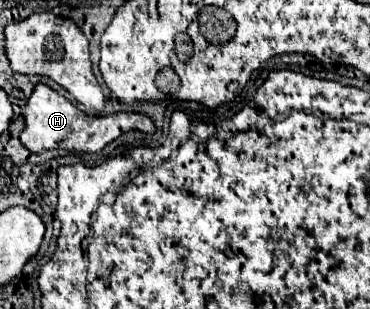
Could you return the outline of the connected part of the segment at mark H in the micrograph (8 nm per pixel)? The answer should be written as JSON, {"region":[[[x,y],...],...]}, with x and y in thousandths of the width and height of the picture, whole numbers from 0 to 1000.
{"region":[[[103,265],[86,311],[76,317],[76,337],[65,350],[70,414],[54,434],[54,460],[86,485],[114,492],[135,479],[173,479],[184,492],[270,492],[292,460],[314,453],[341,421],[384,421],[384,427],[416,427],[416,395],[405,375],[378,362],[308,362],[281,375],[243,375],[211,356],[189,324],[162,311],[135,278]]]}

